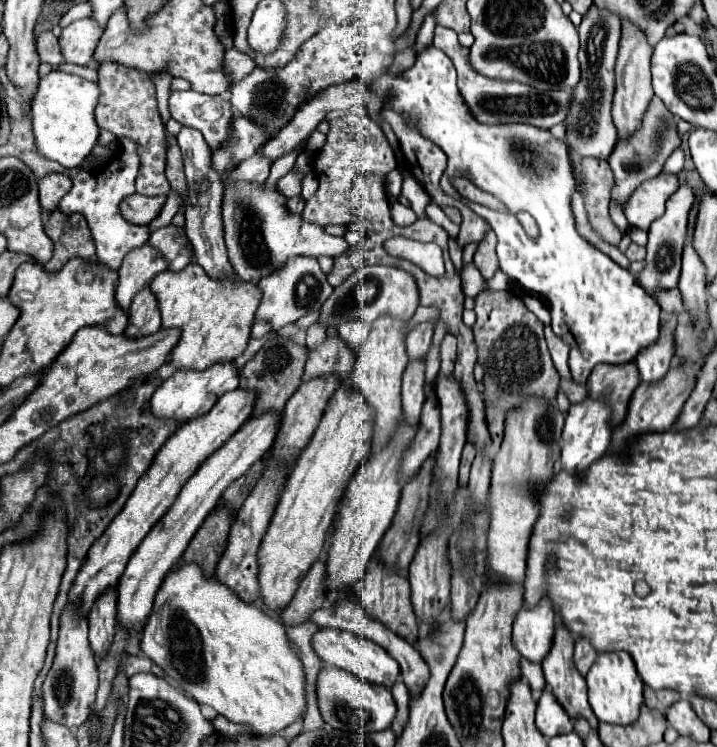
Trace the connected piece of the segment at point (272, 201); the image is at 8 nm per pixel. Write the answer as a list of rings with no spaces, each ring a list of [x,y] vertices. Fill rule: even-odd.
[[[238,184],[224,192],[222,202],[224,240],[230,262],[236,274],[250,284],[258,284],[262,278],[280,270],[294,256],[342,256],[350,250],[350,244],[342,236],[330,236],[318,224],[302,222],[286,210],[286,196],[270,192],[258,184]]]

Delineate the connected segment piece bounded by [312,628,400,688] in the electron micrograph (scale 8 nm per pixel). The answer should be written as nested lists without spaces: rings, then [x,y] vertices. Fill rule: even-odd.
[[[320,628],[314,636],[312,636],[312,648],[314,652],[328,664],[328,666],[338,666],[342,670],[354,672],[356,676],[360,676],[364,682],[372,682],[372,684],[380,684],[390,688],[394,684],[394,680],[400,674],[400,666],[398,662],[378,644],[374,644],[368,638],[360,638],[358,634],[352,634],[348,630],[334,630],[334,628]]]

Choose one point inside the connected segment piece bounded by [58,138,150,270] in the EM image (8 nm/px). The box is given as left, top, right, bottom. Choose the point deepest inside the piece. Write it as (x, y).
(95, 195)

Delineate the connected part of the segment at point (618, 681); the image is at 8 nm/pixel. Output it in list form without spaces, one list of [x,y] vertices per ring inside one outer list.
[[[600,652],[594,666],[586,674],[586,682],[588,682],[590,706],[600,722],[626,726],[638,718],[640,706],[644,702],[644,696],[642,696],[644,682],[638,676],[634,660],[628,652]]]

